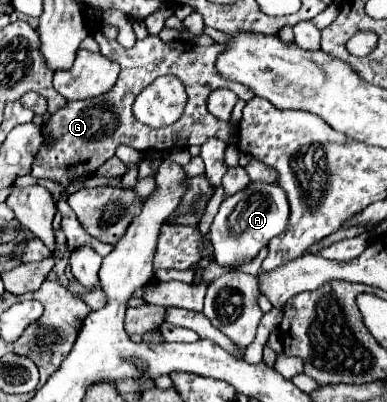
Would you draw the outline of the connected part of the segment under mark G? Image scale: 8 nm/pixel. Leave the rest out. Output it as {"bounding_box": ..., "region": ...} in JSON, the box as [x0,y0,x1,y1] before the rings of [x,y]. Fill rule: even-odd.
{"bounding_box":[32,23,254,257],"region":[[[90,23],[90,29],[92,29],[92,37],[100,45],[100,53],[120,65],[120,77],[106,95],[100,95],[94,99],[84,99],[84,101],[70,101],[66,107],[58,109],[50,117],[52,137],[56,143],[52,149],[38,149],[38,155],[34,155],[34,163],[32,163],[32,177],[50,179],[50,181],[56,181],[62,185],[62,199],[58,201],[58,211],[62,213],[62,231],[68,239],[68,251],[72,253],[78,247],[88,245],[88,247],[94,247],[94,251],[100,257],[106,257],[114,247],[106,245],[86,233],[86,229],[78,223],[78,217],[74,215],[72,207],[68,205],[68,197],[86,187],[86,181],[92,175],[96,175],[96,171],[102,167],[102,163],[106,159],[110,159],[114,155],[114,149],[118,145],[128,145],[136,151],[164,153],[164,151],[170,151],[176,147],[186,149],[190,145],[202,145],[210,137],[220,137],[226,143],[230,143],[230,125],[220,119],[214,119],[214,115],[208,113],[206,99],[214,89],[226,89],[226,87],[244,101],[250,101],[254,97],[254,93],[246,85],[228,81],[218,75],[218,71],[214,69],[216,55],[222,51],[222,47],[218,47],[218,45],[210,45],[210,47],[194,45],[192,47],[184,41],[164,43],[160,37],[146,37],[144,41],[138,41],[132,49],[122,49],[116,41],[108,41],[100,33],[98,25]],[[170,73],[176,75],[184,83],[186,93],[188,93],[188,107],[182,113],[180,121],[176,121],[174,125],[164,127],[164,129],[152,129],[152,127],[136,121],[130,107],[132,107],[136,95],[140,93],[140,89],[144,89],[156,77],[170,75]]]}

